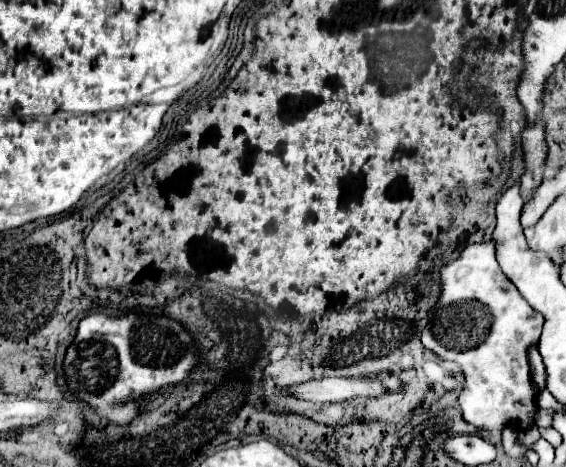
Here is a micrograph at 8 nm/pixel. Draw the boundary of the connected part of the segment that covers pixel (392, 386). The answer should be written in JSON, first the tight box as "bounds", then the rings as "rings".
{"bounds":[290,374,400,402],"rings":[[[382,374],[374,380],[364,378],[322,378],[310,380],[306,384],[290,388],[290,392],[304,400],[314,402],[340,402],[352,400],[356,396],[378,396],[382,392],[394,392],[400,388],[400,380]]]}

